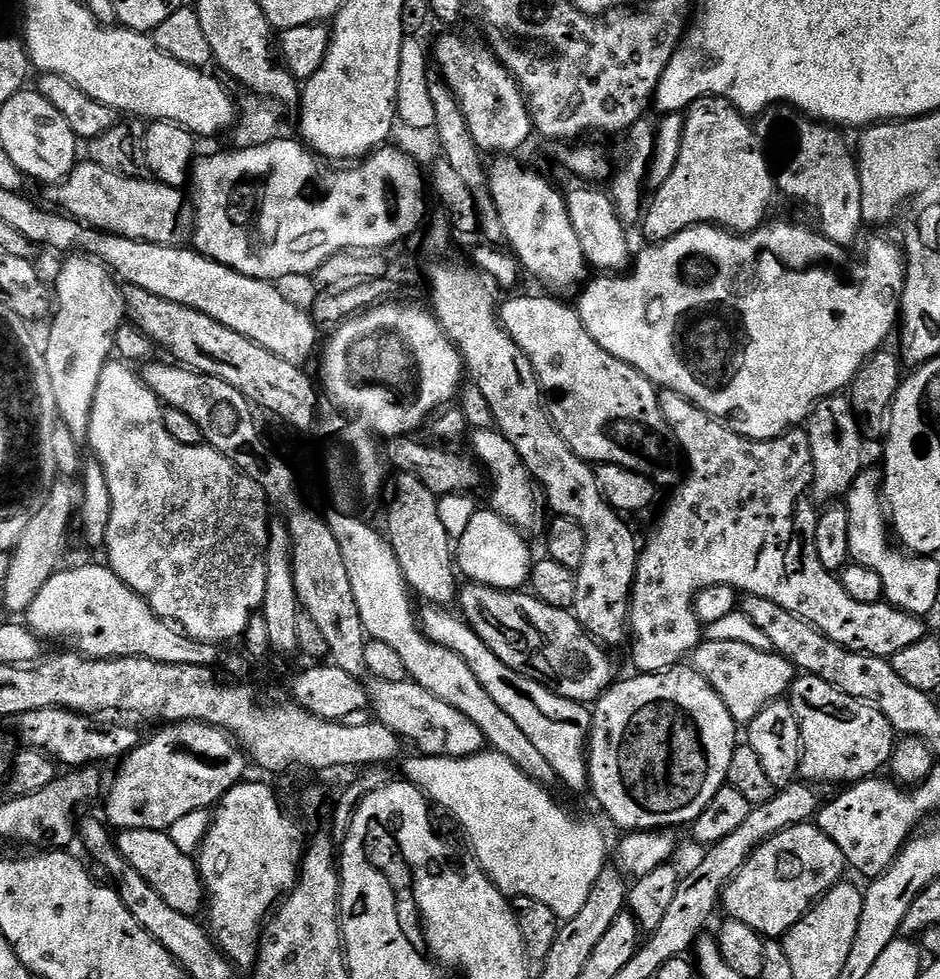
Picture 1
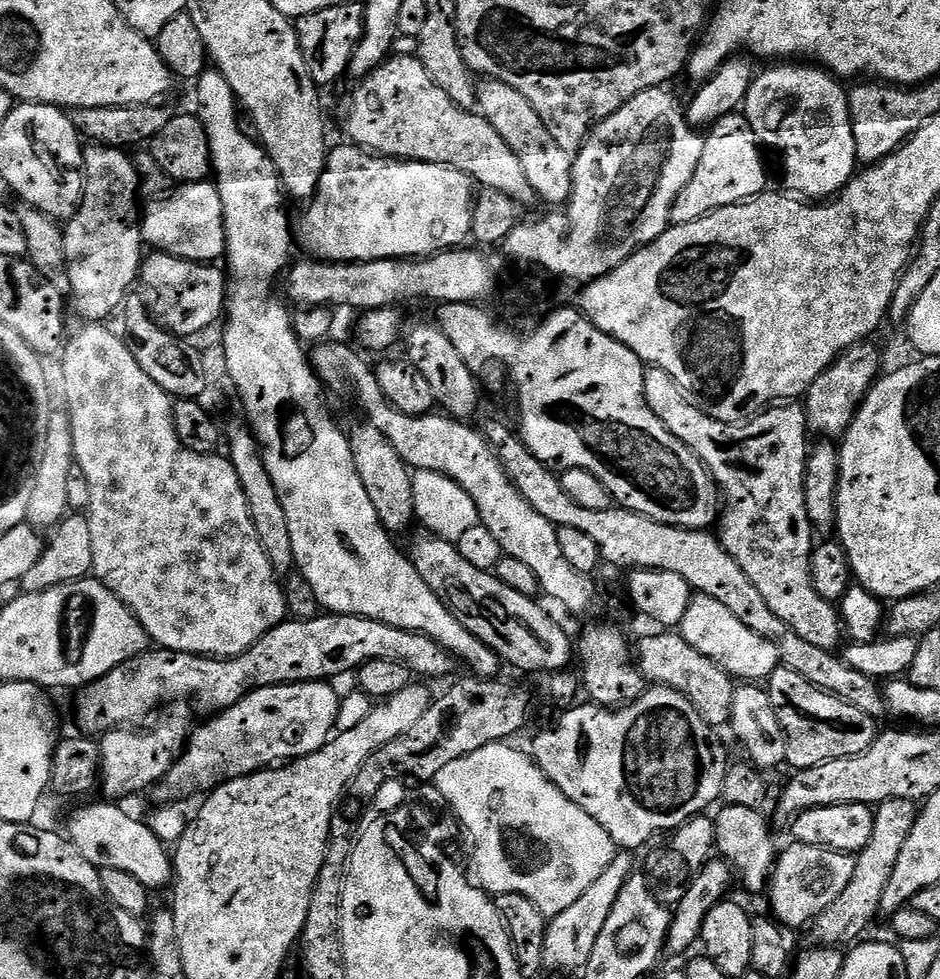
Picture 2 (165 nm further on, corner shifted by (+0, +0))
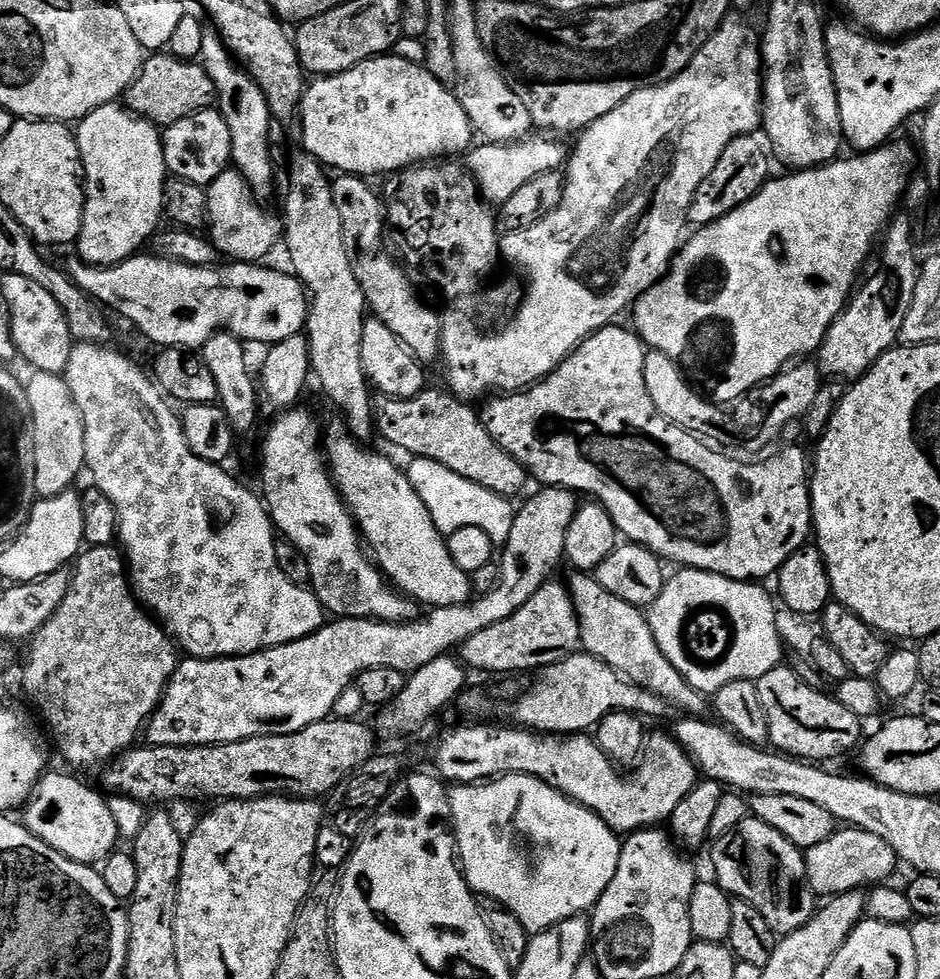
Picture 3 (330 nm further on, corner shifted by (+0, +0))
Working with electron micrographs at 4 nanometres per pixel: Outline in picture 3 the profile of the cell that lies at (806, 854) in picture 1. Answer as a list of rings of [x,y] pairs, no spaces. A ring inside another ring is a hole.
[[[841,827],[832,832],[830,838],[818,842],[818,846],[804,852],[804,864],[808,868],[808,887],[820,898],[841,896],[843,892],[854,892],[864,885],[879,885],[895,868],[898,868],[896,851],[878,834],[870,834],[861,828]]]

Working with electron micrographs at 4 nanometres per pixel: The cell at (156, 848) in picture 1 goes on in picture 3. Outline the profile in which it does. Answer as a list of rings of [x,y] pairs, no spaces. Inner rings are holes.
[[[49,771],[42,775],[36,783],[31,796],[22,808],[22,823],[25,828],[29,828],[42,842],[46,842],[58,854],[70,858],[79,864],[99,865],[107,856],[117,851],[116,840],[121,839],[118,826],[114,822],[114,814],[110,814],[110,806],[105,797],[100,797],[88,784],[83,784],[80,780],[75,780],[72,776],[63,776],[60,772]]]

